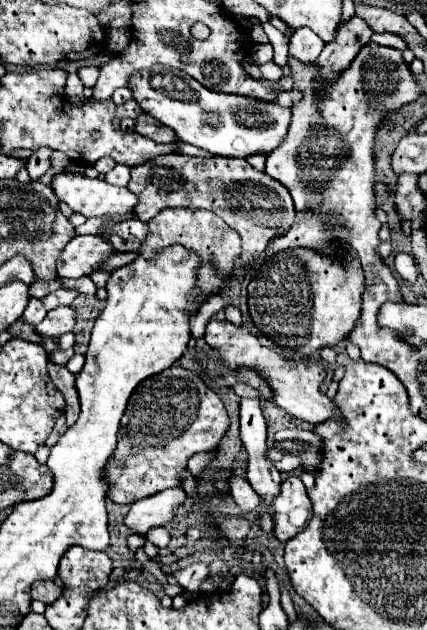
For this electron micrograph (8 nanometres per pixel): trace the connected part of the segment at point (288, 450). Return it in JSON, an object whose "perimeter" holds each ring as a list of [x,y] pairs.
{"perimeter":[[[281,429],[275,443],[267,449],[267,459],[283,473],[317,469],[321,463],[321,439],[313,431]]]}

